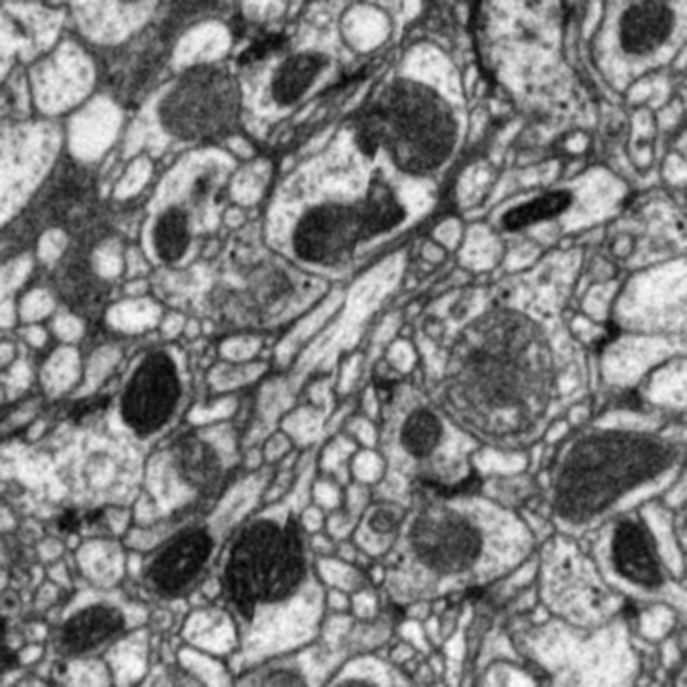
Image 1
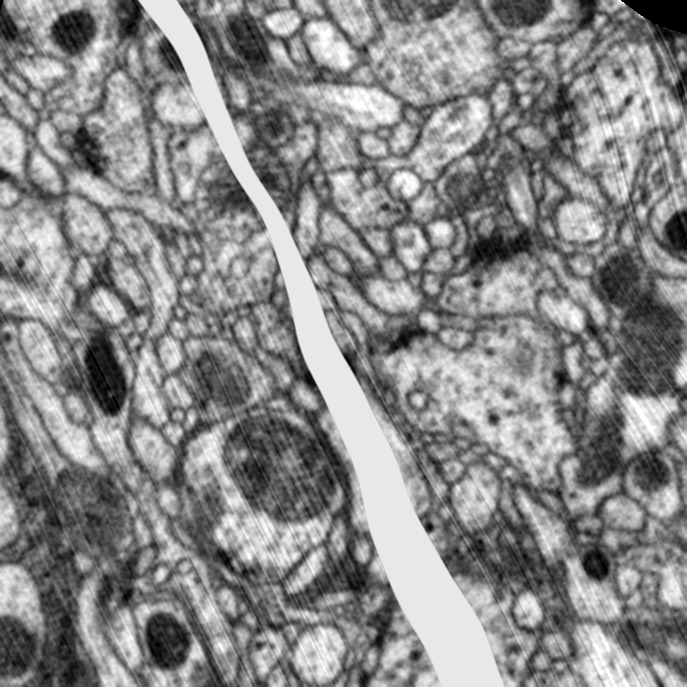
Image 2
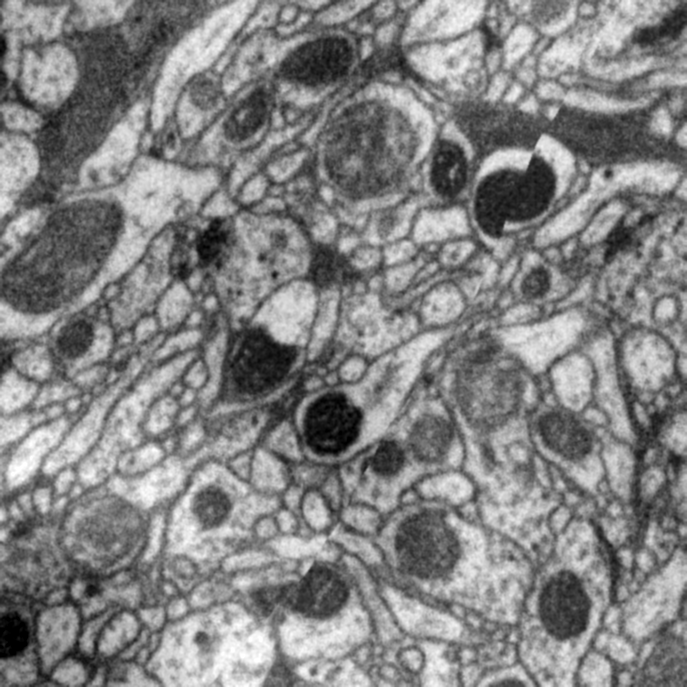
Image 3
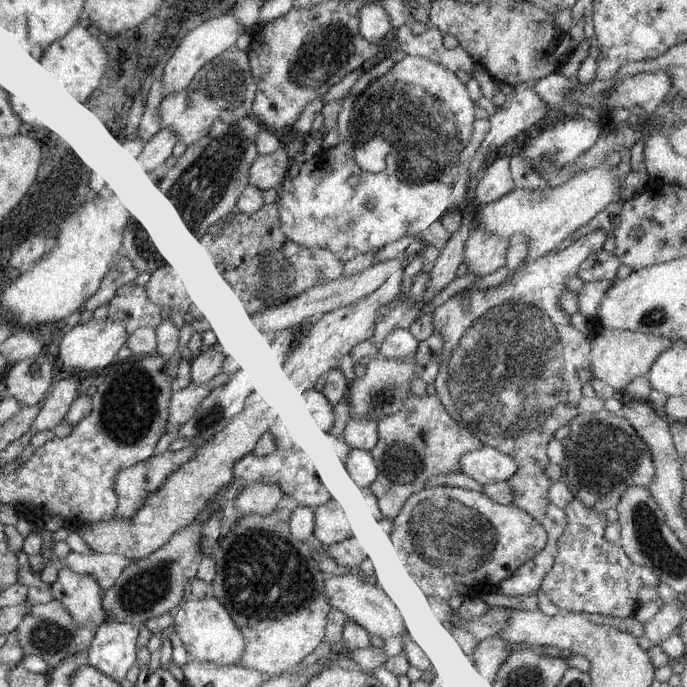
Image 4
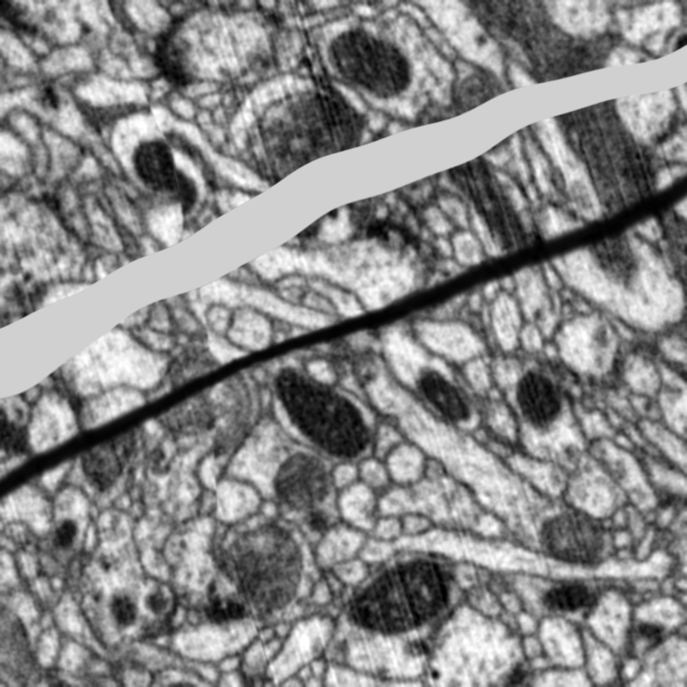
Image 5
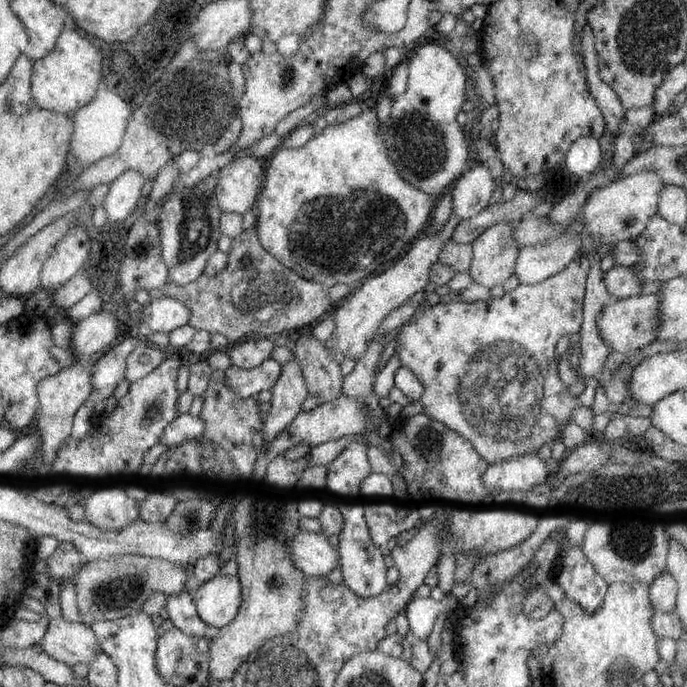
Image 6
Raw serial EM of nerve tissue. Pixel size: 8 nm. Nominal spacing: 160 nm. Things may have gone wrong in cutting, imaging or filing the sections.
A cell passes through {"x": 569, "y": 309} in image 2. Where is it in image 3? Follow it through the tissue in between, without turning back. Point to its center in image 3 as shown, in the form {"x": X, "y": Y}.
{"x": 453, "y": 487}

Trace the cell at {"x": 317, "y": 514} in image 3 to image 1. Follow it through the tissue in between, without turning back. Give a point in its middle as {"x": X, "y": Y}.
{"x": 367, "y": 466}

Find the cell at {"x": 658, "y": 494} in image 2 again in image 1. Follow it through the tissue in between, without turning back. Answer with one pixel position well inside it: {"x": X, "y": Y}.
{"x": 595, "y": 305}

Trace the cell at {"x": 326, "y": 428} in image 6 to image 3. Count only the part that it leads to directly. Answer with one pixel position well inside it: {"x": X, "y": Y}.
{"x": 270, "y": 474}

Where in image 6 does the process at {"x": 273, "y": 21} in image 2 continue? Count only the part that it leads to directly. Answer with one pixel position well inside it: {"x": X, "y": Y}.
{"x": 182, "y": 607}

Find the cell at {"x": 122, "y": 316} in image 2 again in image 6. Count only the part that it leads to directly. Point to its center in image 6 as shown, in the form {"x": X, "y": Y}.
{"x": 91, "y": 335}

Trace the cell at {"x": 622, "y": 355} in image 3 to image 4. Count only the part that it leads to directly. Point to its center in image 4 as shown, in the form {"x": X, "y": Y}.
{"x": 681, "y": 368}

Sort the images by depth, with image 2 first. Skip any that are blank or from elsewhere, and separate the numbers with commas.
2, 6, 1, 4, 5, 3

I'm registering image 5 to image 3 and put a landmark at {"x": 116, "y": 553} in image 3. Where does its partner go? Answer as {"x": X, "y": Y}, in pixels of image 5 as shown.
{"x": 570, "y": 562}

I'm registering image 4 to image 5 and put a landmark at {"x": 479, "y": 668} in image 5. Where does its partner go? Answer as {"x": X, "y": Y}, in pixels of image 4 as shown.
{"x": 201, "y": 657}

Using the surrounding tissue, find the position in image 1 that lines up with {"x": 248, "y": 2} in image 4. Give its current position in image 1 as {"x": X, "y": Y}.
{"x": 234, "y": 16}

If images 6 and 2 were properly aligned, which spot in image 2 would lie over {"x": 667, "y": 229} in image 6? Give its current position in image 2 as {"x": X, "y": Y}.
{"x": 623, "y": 563}

